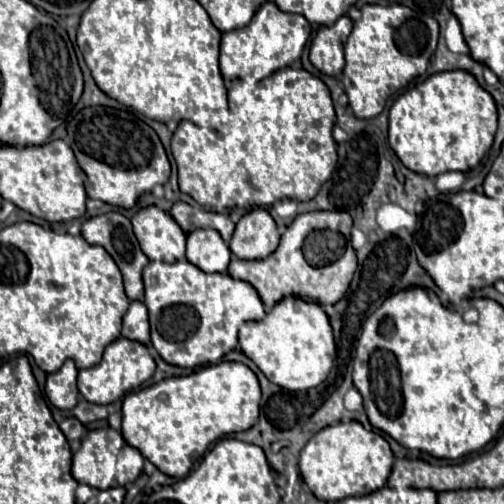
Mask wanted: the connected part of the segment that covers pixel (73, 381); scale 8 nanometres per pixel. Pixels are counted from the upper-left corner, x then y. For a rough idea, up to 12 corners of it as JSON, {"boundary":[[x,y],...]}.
{"boundary":[[71,359],[47,375],[45,393],[57,409],[79,401]]}

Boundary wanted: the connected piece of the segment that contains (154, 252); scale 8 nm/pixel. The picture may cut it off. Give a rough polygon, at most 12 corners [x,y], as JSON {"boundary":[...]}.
{"boundary":[[147,205],[131,217],[151,261],[185,259],[185,233],[171,213]]}

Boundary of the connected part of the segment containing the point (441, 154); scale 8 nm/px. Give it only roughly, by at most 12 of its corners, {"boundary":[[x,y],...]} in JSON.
{"boundary":[[463,69],[407,89],[389,145],[435,177],[493,145],[495,99]]}

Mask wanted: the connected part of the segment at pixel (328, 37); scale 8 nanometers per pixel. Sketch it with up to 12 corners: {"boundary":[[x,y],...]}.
{"boundary":[[353,21],[319,27],[309,59],[325,75],[341,75]]}

